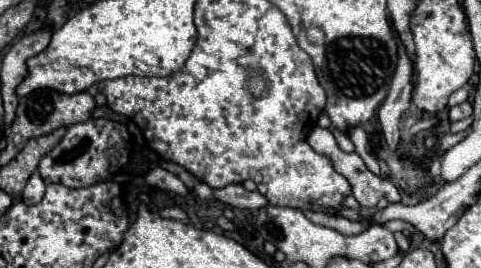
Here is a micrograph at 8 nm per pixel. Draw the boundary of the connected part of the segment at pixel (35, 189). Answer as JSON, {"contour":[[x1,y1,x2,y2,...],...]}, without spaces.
{"contour":[[35,172,29,178,29,182,27,182,27,186,25,186,23,194,21,194,23,196,23,202,25,204,37,204,37,202,43,200,43,194,45,194,45,182,41,180,39,172]]}

